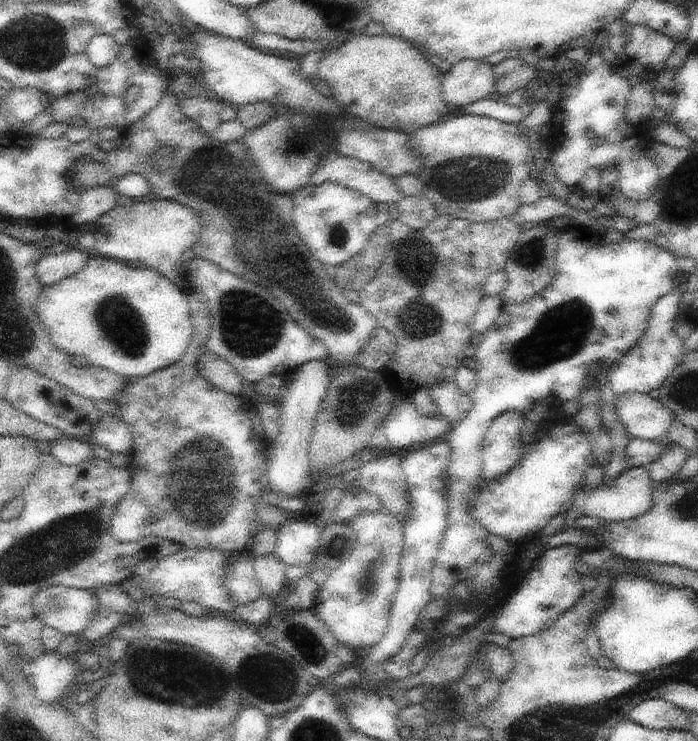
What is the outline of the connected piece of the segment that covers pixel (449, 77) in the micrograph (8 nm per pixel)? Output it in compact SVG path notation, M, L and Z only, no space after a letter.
M462 59L443 76L444 100L456 108L470 106L495 91L493 66L485 59Z

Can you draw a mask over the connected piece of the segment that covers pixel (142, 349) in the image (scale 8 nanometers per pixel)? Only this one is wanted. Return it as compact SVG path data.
M93 252L90 254L88 262L84 264L84 268L80 268L80 272L74 273L74 276L69 276L66 280L58 282L58 284L42 288L42 294L40 294L40 300L38 300L38 306L36 306L36 314L38 314L38 320L42 322L42 326L46 328L48 336L50 336L50 342L52 342L58 350L66 352L66 354L69 354L71 357L84 356L89 365L109 368L112 372L125 377L148 376L148 374L152 374L152 372L162 370L178 362L184 354L186 354L194 332L193 316L183 290L179 289L175 284L172 284L170 280L162 276L162 274L154 270L154 268L146 266L133 268L132 266L128 266L126 262L114 258L106 258L106 256L97 256Z

